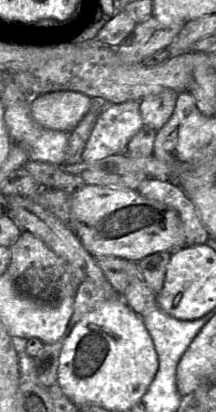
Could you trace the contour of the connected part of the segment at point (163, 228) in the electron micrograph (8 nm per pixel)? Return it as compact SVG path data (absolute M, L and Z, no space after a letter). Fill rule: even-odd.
M84 185L71 193L72 230L93 257L112 256L138 262L160 252L186 246L179 214L172 207L148 199L138 190L101 185Z

